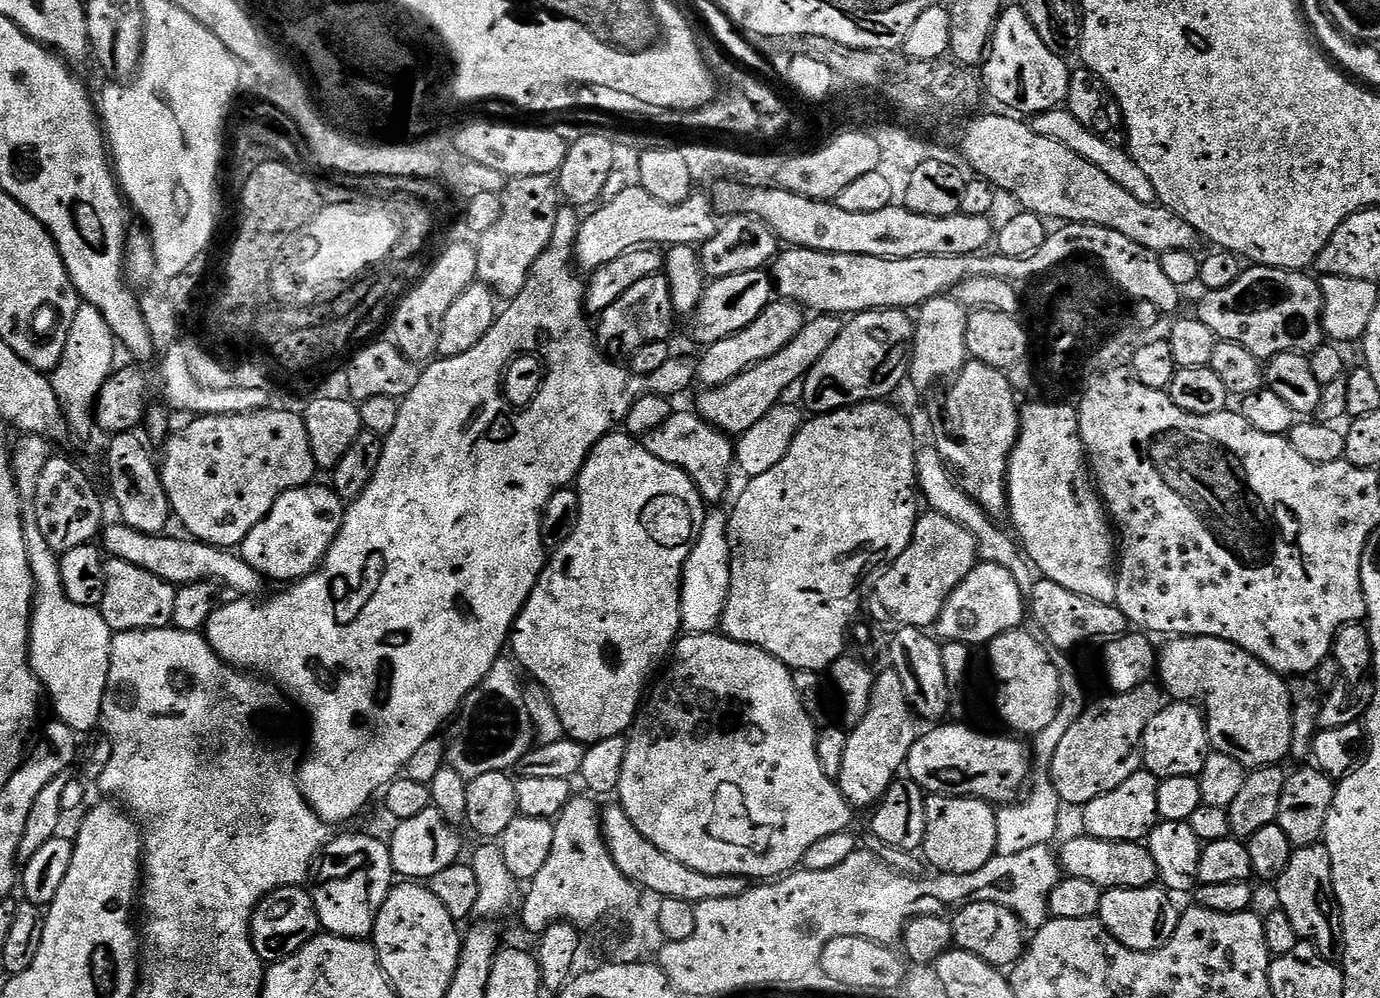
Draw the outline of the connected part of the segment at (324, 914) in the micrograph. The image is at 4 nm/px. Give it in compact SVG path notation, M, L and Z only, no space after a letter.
M364 832L333 835L324 845L314 868L316 885L311 885L312 901L316 903L320 927L333 936L371 937L378 910L394 887L392 859L387 843Z

